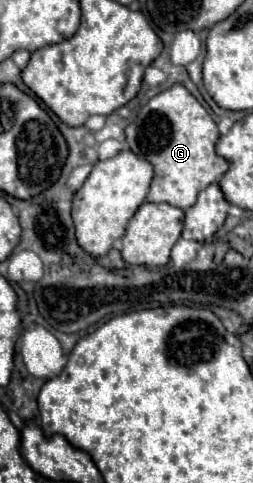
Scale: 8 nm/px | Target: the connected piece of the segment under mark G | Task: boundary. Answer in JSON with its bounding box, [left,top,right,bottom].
[126,85,228,211]

